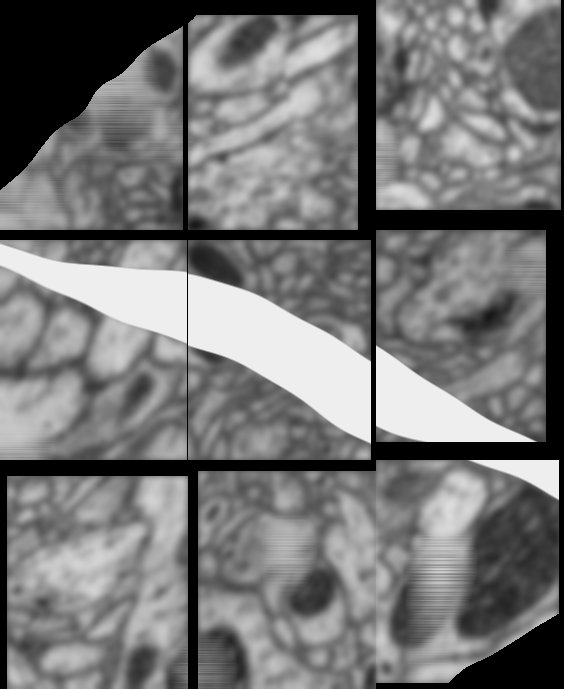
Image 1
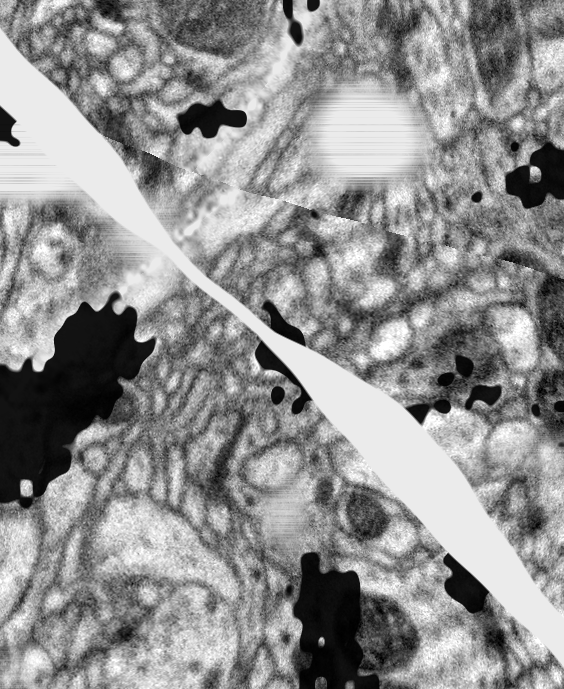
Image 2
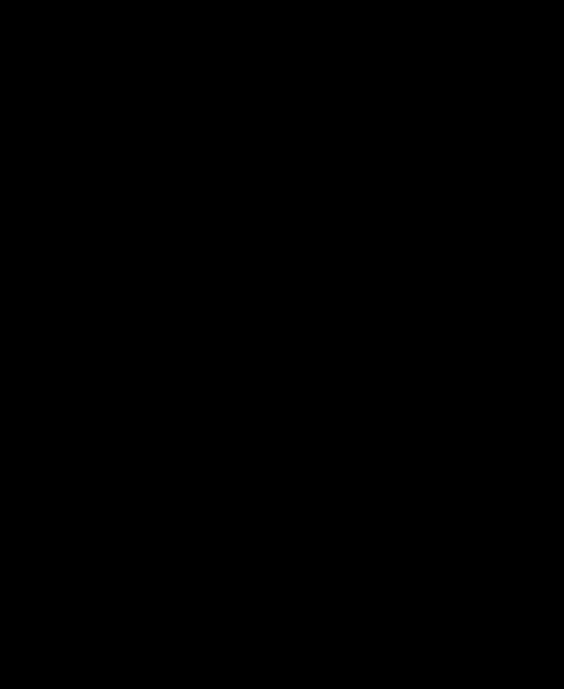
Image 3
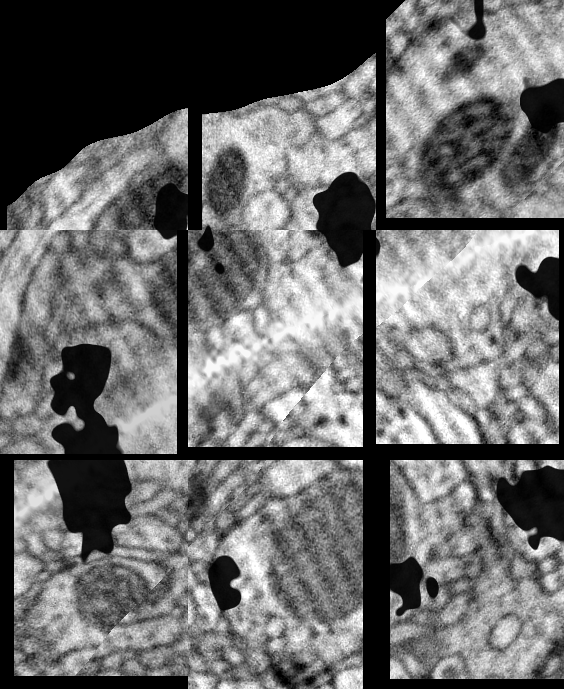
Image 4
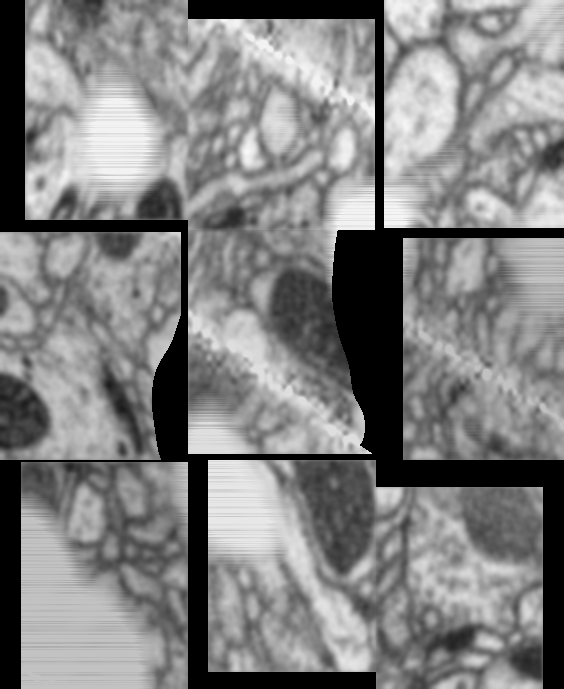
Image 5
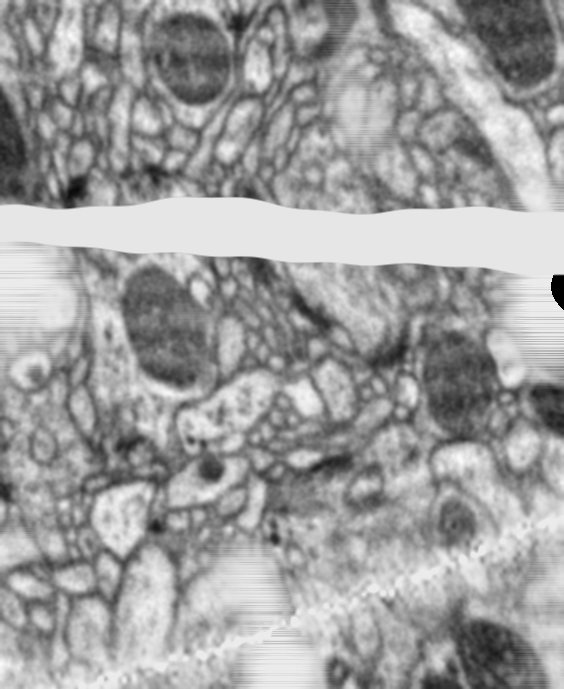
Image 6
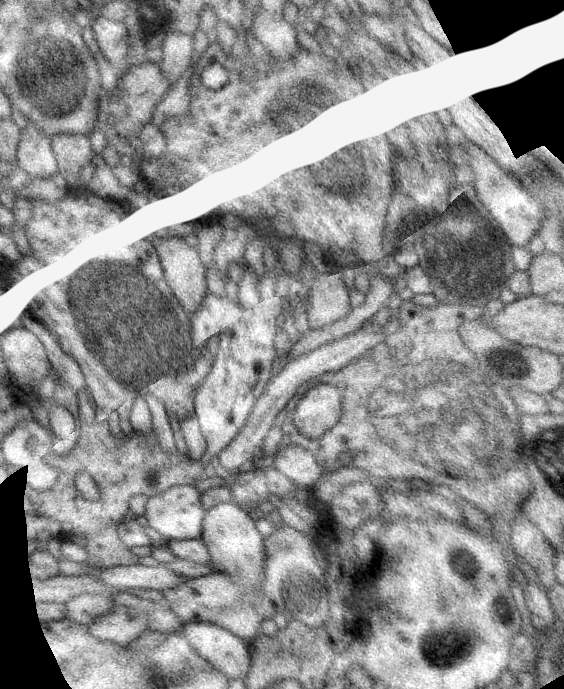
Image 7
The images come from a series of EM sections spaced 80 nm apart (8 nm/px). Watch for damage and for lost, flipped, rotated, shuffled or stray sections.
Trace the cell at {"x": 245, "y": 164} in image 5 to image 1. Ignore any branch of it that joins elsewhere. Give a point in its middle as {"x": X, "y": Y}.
{"x": 350, "y": 337}

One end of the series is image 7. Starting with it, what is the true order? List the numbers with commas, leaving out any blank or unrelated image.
7, 4, 6, 5, 2, 1

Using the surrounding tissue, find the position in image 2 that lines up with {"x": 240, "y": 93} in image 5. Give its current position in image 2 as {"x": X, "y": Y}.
{"x": 237, "y": 282}

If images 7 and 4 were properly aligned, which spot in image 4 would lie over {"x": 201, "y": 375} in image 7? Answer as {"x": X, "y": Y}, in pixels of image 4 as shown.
{"x": 407, "y": 485}

